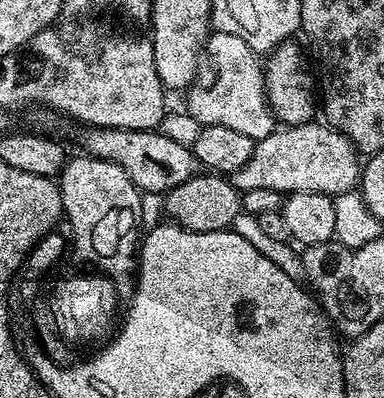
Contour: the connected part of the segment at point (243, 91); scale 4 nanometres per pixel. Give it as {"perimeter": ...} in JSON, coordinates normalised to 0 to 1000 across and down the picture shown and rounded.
{"perimeter":[[[560,75],[542,88],[534,141],[549,148],[549,171],[560,193],[531,221],[508,216],[484,234],[487,281],[510,302],[510,314],[596,317],[628,337],[648,337],[664,354],[688,352],[716,329],[721,302],[695,259],[695,206],[690,171],[677,133],[643,113],[638,95]]]}

